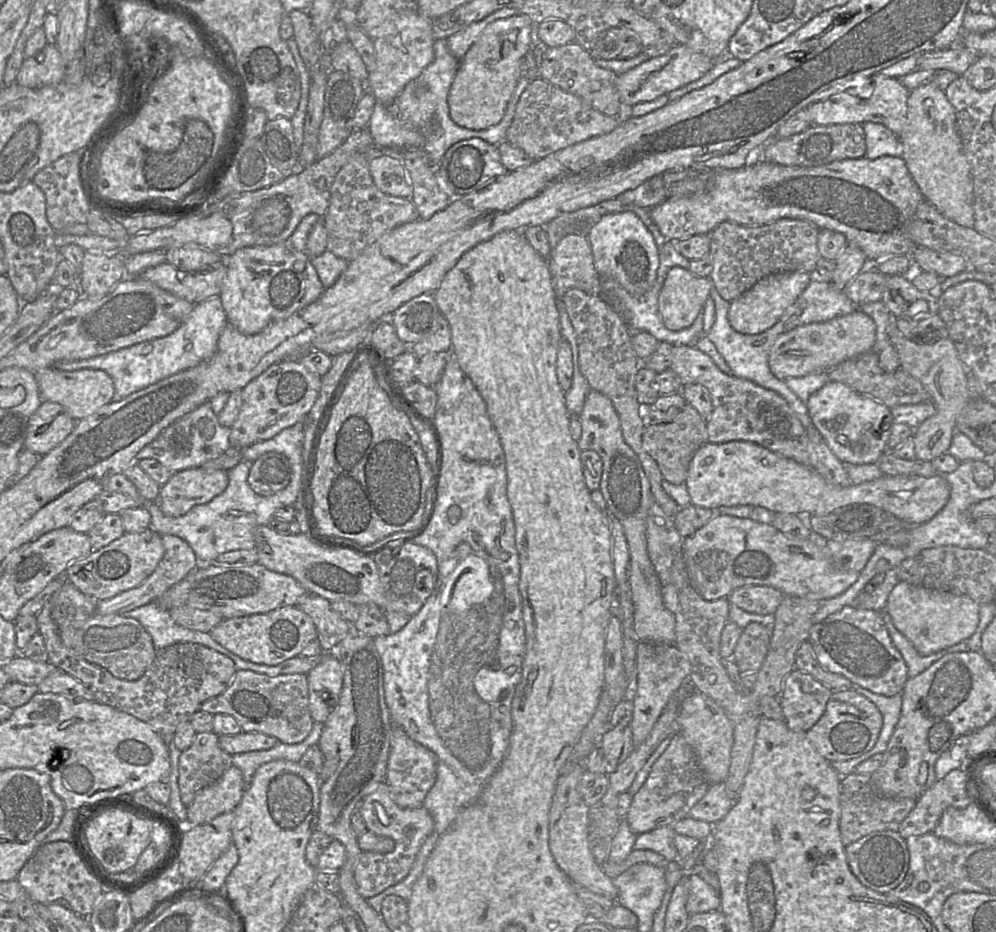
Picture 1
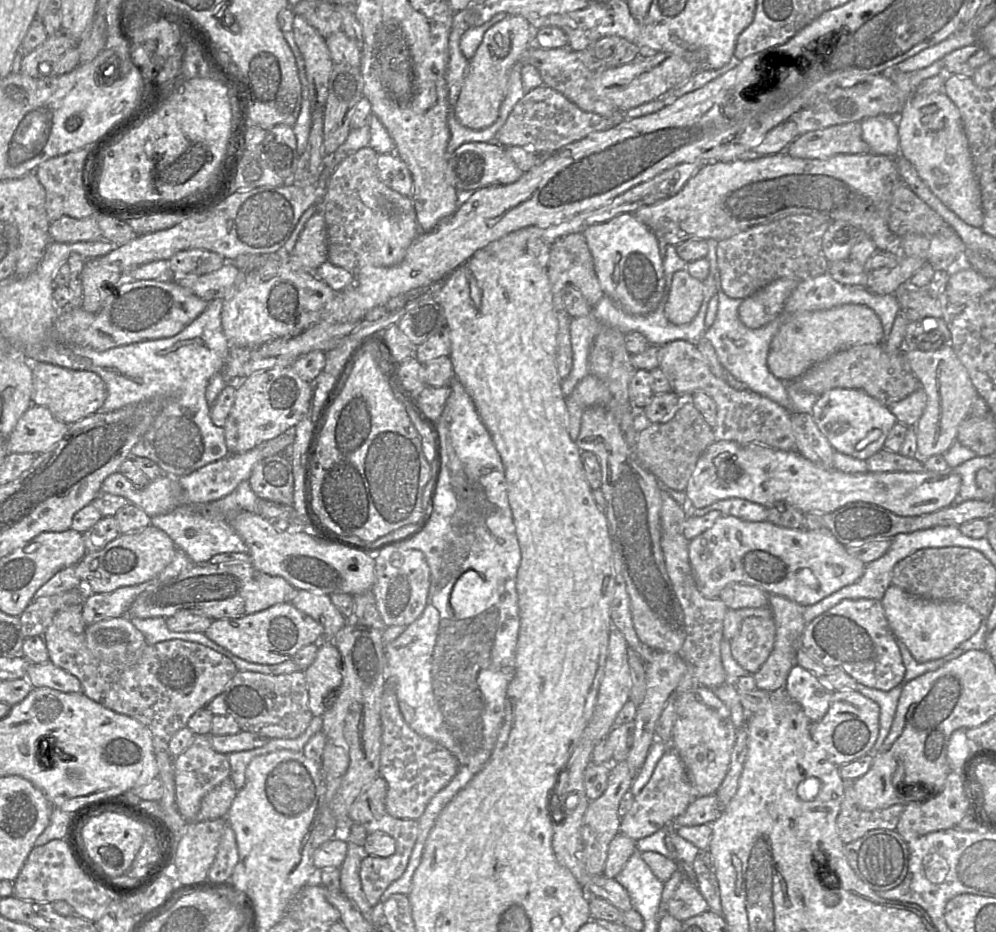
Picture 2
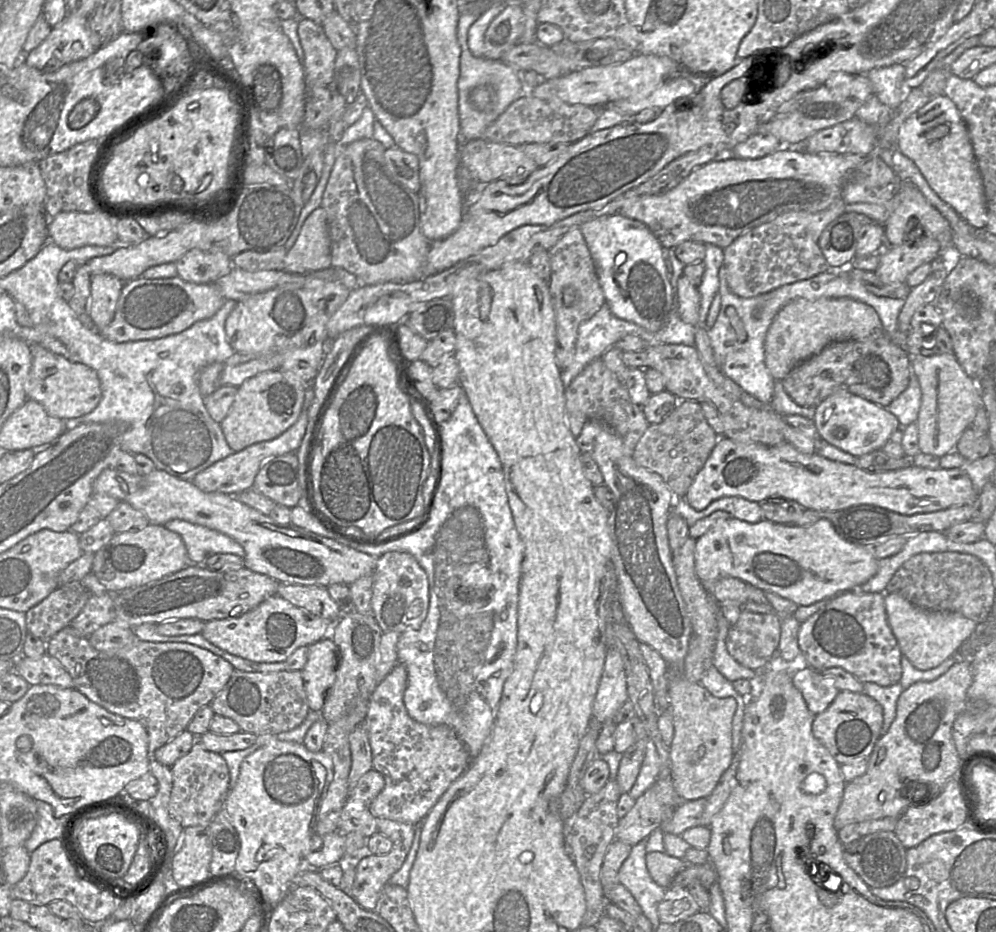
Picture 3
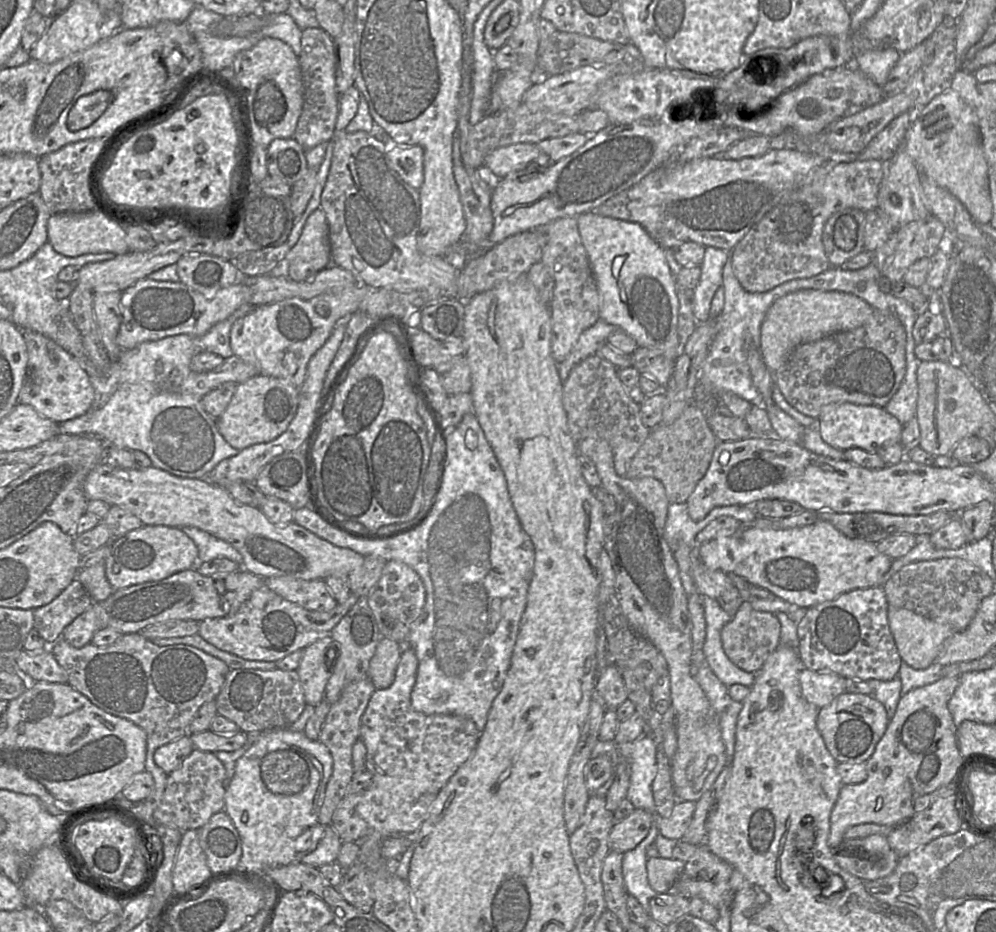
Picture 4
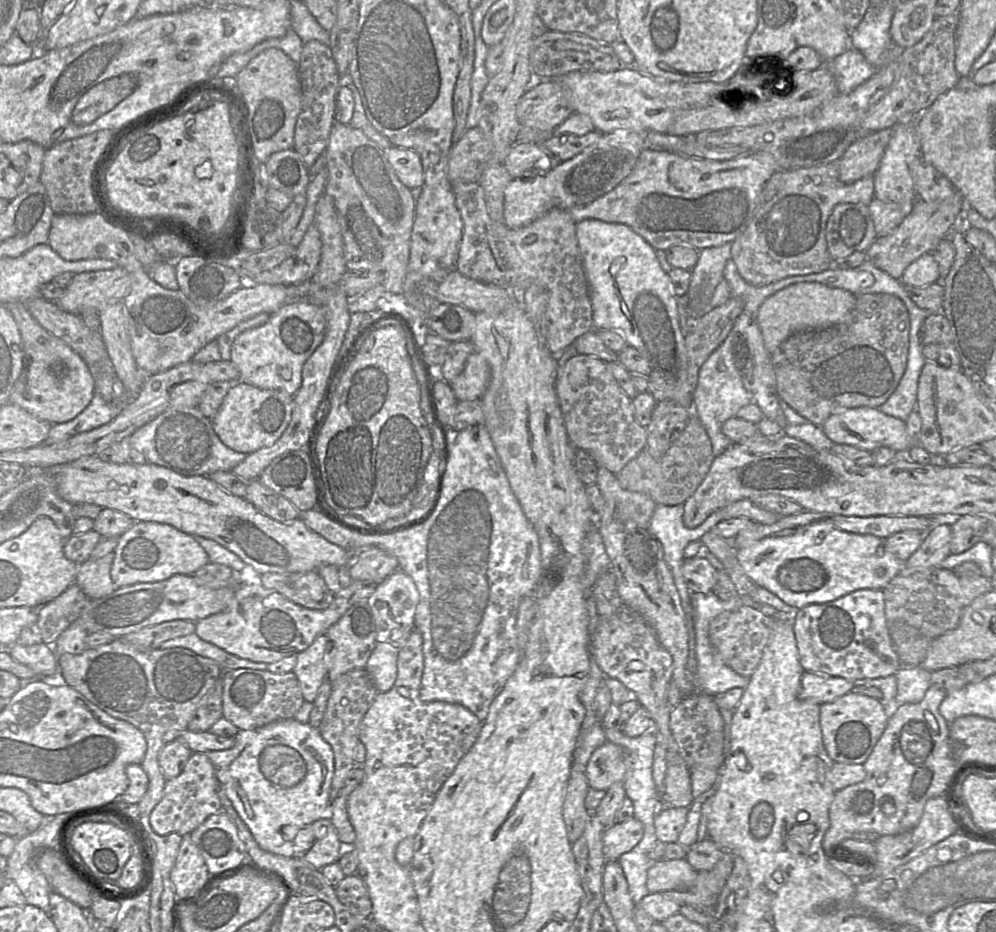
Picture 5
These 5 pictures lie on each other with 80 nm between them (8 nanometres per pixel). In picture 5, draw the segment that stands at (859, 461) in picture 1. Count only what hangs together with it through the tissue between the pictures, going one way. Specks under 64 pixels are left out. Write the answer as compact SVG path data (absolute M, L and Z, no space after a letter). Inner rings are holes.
M859 407L835 412L825 420L821 429L833 443L852 445L868 452L880 447L888 447L897 454L904 455L912 446L905 422L884 414L878 408Z

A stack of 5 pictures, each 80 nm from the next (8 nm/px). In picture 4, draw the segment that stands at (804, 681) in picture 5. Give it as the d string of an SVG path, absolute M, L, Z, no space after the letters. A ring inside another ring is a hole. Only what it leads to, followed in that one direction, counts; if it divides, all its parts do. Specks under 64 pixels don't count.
M803 667L799 681L804 698L818 709L846 692L845 678L833 672L818 672Z

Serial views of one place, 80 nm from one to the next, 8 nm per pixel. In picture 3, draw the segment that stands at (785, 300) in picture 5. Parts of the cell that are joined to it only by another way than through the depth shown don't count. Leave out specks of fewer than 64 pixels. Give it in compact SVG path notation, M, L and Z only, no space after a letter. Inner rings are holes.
M851 298L795 299L779 310L765 339L765 364L776 381L784 379L798 364L818 354L829 343L864 340L881 334L883 325L873 307Z

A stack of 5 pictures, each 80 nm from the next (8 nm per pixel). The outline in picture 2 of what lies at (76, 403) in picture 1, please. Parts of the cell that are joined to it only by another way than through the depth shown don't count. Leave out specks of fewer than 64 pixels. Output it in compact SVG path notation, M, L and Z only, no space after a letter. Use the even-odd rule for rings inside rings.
M35 362L32 364L32 374L33 404L46 407L56 419L68 425L95 414L107 397L104 381L92 371L70 370L45 362Z

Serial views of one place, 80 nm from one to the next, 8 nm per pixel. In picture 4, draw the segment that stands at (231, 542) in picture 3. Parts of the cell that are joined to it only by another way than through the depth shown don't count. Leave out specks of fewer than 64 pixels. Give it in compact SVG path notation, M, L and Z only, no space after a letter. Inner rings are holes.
M196 527L181 528L198 549L198 563L208 562L215 558L228 558L243 567L243 557L231 544Z

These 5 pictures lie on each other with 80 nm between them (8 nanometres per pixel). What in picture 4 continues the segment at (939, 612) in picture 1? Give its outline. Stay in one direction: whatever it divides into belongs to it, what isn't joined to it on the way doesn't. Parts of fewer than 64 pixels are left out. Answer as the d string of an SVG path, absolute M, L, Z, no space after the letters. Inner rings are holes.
M888 605L888 623L901 660L916 670L926 669L932 665L945 640L955 633L948 625L891 605Z

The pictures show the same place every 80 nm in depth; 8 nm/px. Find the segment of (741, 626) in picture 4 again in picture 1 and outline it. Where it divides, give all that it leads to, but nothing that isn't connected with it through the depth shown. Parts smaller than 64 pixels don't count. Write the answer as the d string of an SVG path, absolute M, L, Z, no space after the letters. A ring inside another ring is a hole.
M751 622L743 629L733 653L741 674L758 672L767 655L771 637L771 631L758 622Z

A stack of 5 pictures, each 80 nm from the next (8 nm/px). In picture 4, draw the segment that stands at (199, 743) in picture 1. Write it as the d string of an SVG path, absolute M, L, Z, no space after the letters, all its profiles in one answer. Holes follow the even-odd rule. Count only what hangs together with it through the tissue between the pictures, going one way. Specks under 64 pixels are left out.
M195 748L182 764L168 774L162 799L153 817L159 825L181 832L202 828L216 813L224 810L226 770L211 752Z

